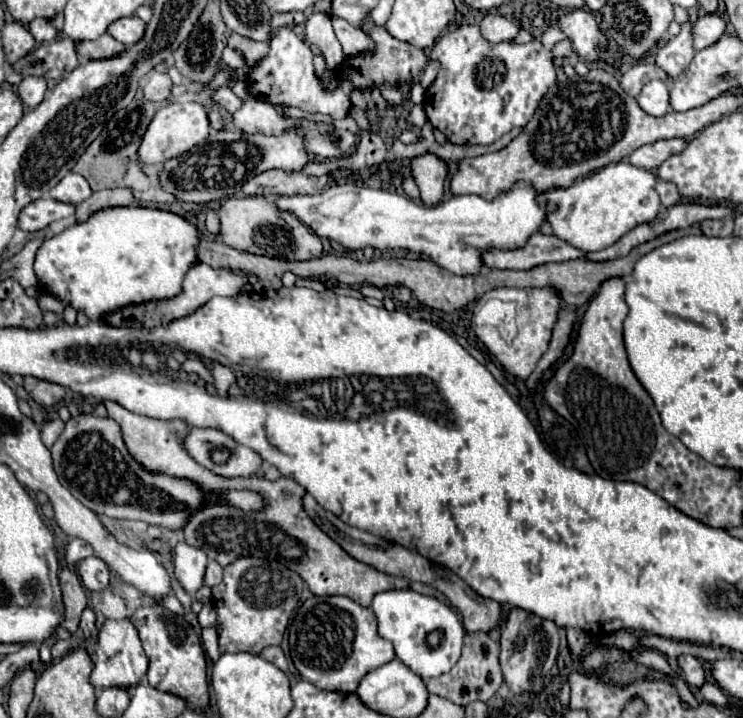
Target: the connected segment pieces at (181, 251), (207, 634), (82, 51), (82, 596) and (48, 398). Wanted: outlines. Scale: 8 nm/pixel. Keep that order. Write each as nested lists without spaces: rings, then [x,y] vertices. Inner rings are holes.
[[[147,207],[101,209],[89,217],[89,221],[75,223],[63,233],[45,239],[43,247],[37,251],[35,273],[49,295],[59,297],[59,301],[69,303],[77,311],[85,311],[91,321],[99,321],[105,313],[133,303],[175,297],[181,291],[181,281],[189,265],[197,261],[197,241],[197,229],[175,213]]]
[[[205,627],[203,633],[201,633],[201,641],[203,641],[207,657],[211,661],[217,661],[217,657],[221,655],[219,653],[219,645],[217,645],[217,629],[215,627]]]
[[[101,35],[97,41],[83,41],[81,45],[77,45],[77,53],[81,59],[91,59],[91,61],[99,61],[99,59],[111,59],[117,57],[125,51],[125,45],[119,43],[117,39],[113,39],[111,35]]]
[[[61,569],[59,585],[61,585],[63,607],[65,607],[65,617],[61,621],[61,627],[65,627],[69,633],[75,633],[79,627],[81,613],[87,607],[87,593],[85,593],[79,577],[69,569]]]
[[[27,377],[23,387],[29,393],[29,397],[35,403],[43,405],[43,407],[53,407],[53,405],[57,405],[65,397],[65,387],[49,383],[49,381],[35,379],[35,377]]]

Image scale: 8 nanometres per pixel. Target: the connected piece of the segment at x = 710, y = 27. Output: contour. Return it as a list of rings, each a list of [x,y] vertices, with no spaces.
[[[713,13],[713,15],[699,15],[699,19],[693,23],[693,47],[695,51],[701,51],[709,45],[713,45],[713,41],[717,41],[717,37],[725,35],[725,21]]]

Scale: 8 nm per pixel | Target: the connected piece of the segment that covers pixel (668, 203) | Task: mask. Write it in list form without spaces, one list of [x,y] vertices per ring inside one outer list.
[[[657,181],[657,193],[659,193],[663,207],[673,207],[679,203],[679,193],[677,193],[677,187],[673,183]]]

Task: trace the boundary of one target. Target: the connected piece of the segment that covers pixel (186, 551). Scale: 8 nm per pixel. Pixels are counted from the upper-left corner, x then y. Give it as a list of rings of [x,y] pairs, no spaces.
[[[179,541],[175,547],[175,575],[179,583],[185,587],[185,591],[193,597],[195,591],[203,585],[205,567],[209,563],[207,553],[201,547],[189,545],[185,541]]]

